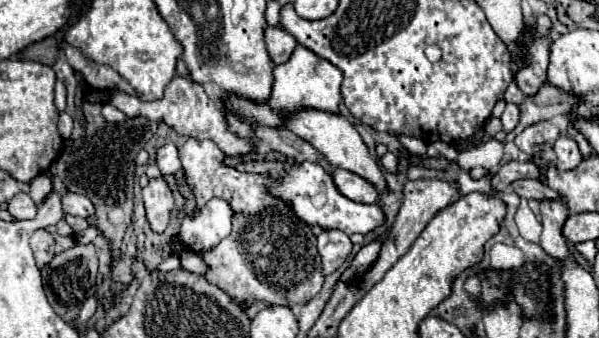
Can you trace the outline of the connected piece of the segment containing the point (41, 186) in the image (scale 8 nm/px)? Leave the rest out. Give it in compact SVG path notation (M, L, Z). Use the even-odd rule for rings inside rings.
M41 173L41 175L37 175L37 177L33 177L31 181L29 181L29 195L31 195L31 199L35 201L35 203L41 203L49 193L51 193L51 179L45 175L45 173Z

